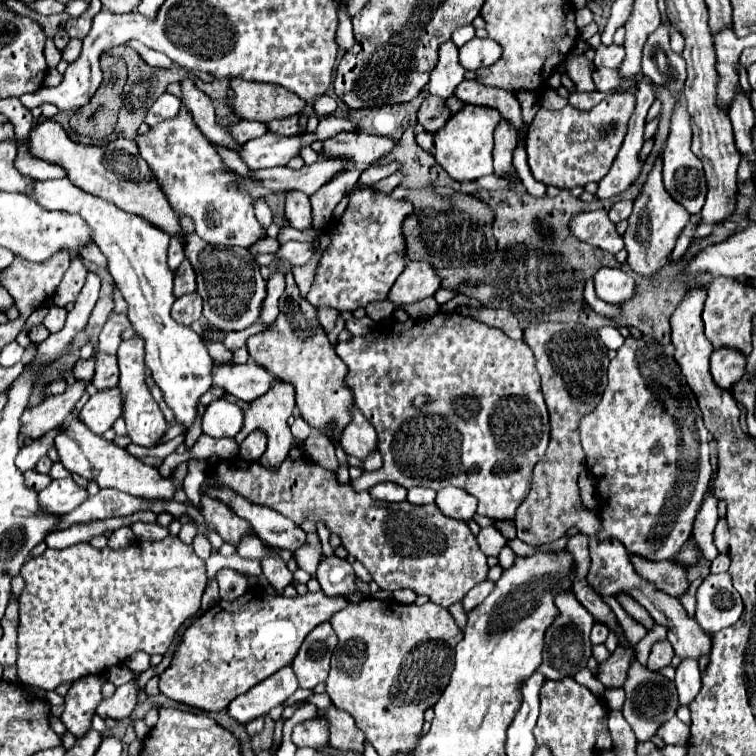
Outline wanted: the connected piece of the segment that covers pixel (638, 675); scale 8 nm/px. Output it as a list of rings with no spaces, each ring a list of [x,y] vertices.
[[[634,661],[634,667],[628,671],[628,679],[624,683],[626,691],[626,703],[624,703],[624,719],[630,723],[632,731],[636,733],[638,741],[648,741],[656,733],[656,729],[668,721],[670,717],[676,715],[678,709],[678,697],[676,697],[676,687],[672,681],[664,679],[658,673],[652,673],[650,669],[642,667],[638,661]]]

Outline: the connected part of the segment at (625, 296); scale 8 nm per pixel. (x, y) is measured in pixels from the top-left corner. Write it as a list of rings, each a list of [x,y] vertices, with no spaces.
[[[602,267],[594,275],[596,295],[606,303],[624,303],[636,295],[636,281],[620,267]]]

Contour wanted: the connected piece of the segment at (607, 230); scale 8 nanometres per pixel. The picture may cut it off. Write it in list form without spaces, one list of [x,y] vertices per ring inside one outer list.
[[[604,209],[582,211],[582,213],[572,215],[570,231],[576,239],[614,255],[624,247],[622,237],[616,231],[616,225],[608,219],[608,213]]]

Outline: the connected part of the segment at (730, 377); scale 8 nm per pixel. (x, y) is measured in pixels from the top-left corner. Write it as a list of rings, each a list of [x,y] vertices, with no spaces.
[[[724,349],[724,353],[714,351],[710,359],[710,373],[720,389],[730,391],[746,375],[746,357],[732,353],[732,349]]]

